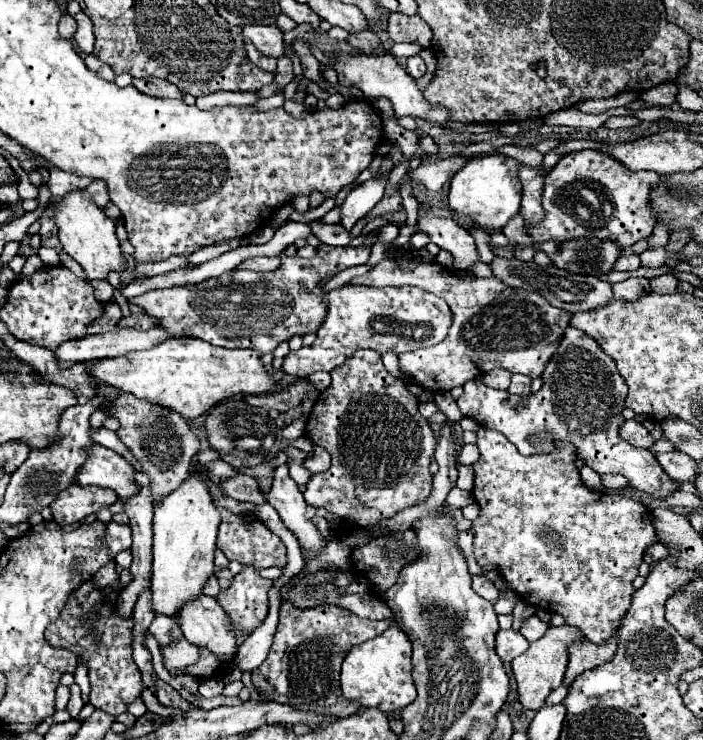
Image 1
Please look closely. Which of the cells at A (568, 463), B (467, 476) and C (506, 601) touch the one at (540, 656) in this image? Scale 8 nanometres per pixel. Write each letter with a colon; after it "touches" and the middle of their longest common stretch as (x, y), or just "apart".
A: touches (577, 629)
B: apart
C: apart

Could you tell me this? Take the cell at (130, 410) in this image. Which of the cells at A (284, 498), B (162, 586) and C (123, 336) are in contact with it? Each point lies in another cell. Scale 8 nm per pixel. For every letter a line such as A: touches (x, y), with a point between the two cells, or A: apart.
A: apart
B: touches (178, 485)
C: apart

